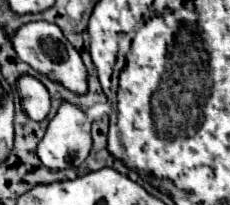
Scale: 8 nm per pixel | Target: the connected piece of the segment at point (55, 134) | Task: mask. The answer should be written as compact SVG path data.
M62 103L50 121L46 135L36 147L36 155L48 169L76 169L88 157L92 137L84 131L86 113L70 103Z

